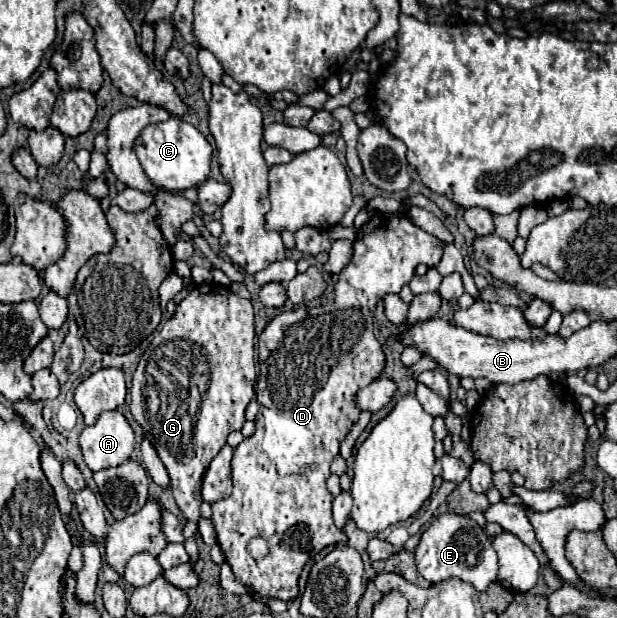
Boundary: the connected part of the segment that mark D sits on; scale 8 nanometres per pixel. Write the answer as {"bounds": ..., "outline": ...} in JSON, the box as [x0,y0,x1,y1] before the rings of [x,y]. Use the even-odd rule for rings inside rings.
{"bounds":[212,211,440,601],"outline":[[[376,211],[356,235],[354,255],[334,285],[334,303],[308,315],[306,319],[300,319],[300,309],[284,311],[262,331],[258,339],[260,377],[256,385],[256,431],[234,449],[232,495],[224,501],[212,503],[212,525],[216,529],[216,539],[228,565],[232,567],[232,573],[236,575],[236,581],[250,585],[264,597],[290,601],[298,595],[298,577],[310,557],[328,545],[346,543],[344,531],[332,521],[334,497],[326,489],[326,479],[330,477],[330,463],[334,455],[338,455],[340,443],[362,413],[362,409],[354,403],[356,393],[378,379],[386,365],[384,349],[374,337],[374,309],[384,295],[400,293],[400,287],[410,283],[416,265],[424,263],[428,267],[436,267],[440,257],[440,239],[416,227],[406,213],[386,215]],[[252,537],[264,537],[270,545],[270,553],[260,561],[252,559],[246,549],[246,543]]]}

